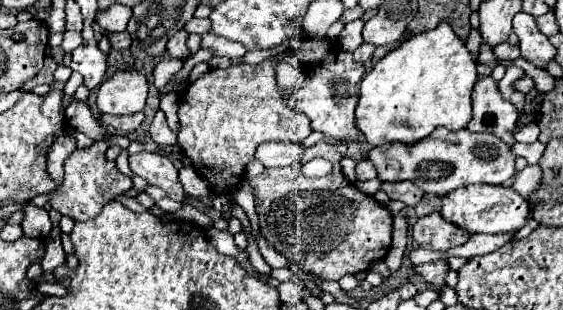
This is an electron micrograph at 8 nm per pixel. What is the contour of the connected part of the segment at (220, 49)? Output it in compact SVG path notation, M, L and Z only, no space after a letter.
M211 32L203 34L201 36L201 48L207 48L213 52L213 56L229 56L229 58L241 58L245 54L245 48L235 44L235 42L229 42L225 38L219 38Z

